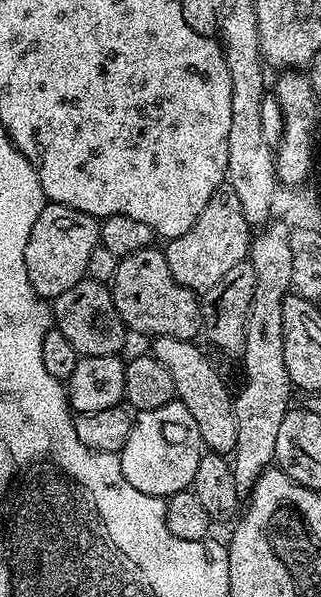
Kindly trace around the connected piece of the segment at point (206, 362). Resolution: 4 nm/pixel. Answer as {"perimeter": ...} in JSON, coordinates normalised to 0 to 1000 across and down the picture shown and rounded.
{"perimeter":[[[492,564],[470,573],[467,596],[492,601],[542,633],[548,662],[567,677],[604,695],[617,709],[617,729],[636,737],[639,754],[688,762],[720,760],[741,735],[741,715],[729,702],[726,660],[710,660],[701,633],[679,628],[660,611],[660,598],[620,585],[611,571],[570,571],[539,564]]]}

